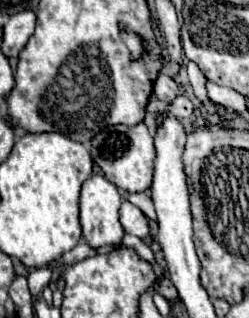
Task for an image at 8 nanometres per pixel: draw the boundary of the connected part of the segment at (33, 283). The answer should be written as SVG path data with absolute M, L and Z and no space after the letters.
M38 268L38 270L30 272L30 276L28 276L28 288L30 288L30 292L32 292L34 298L40 296L42 290L50 284L50 276L52 276L50 268Z

